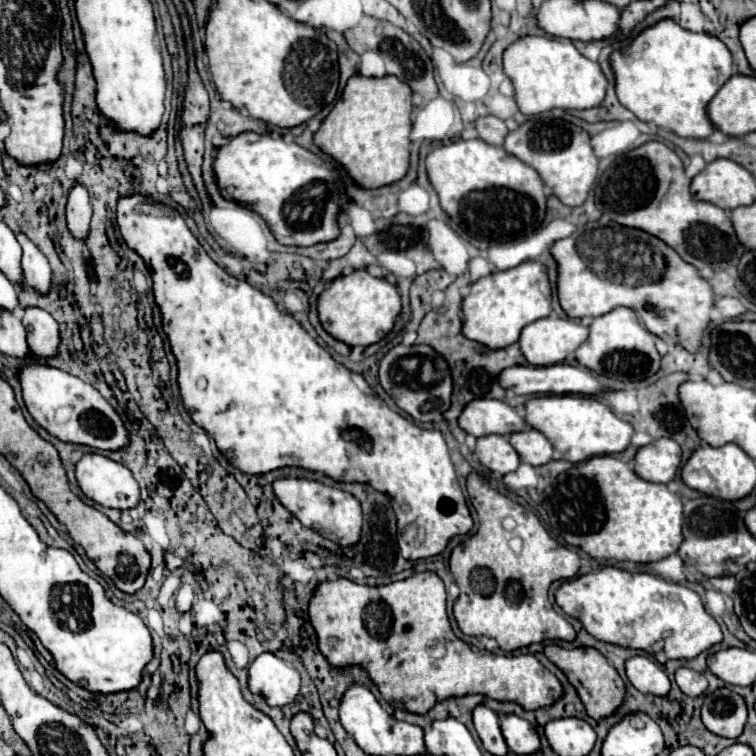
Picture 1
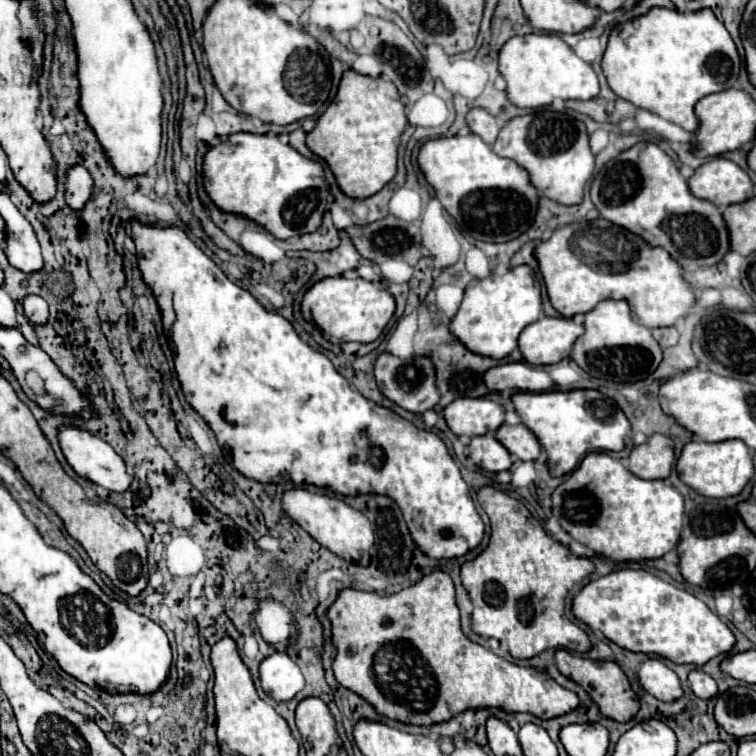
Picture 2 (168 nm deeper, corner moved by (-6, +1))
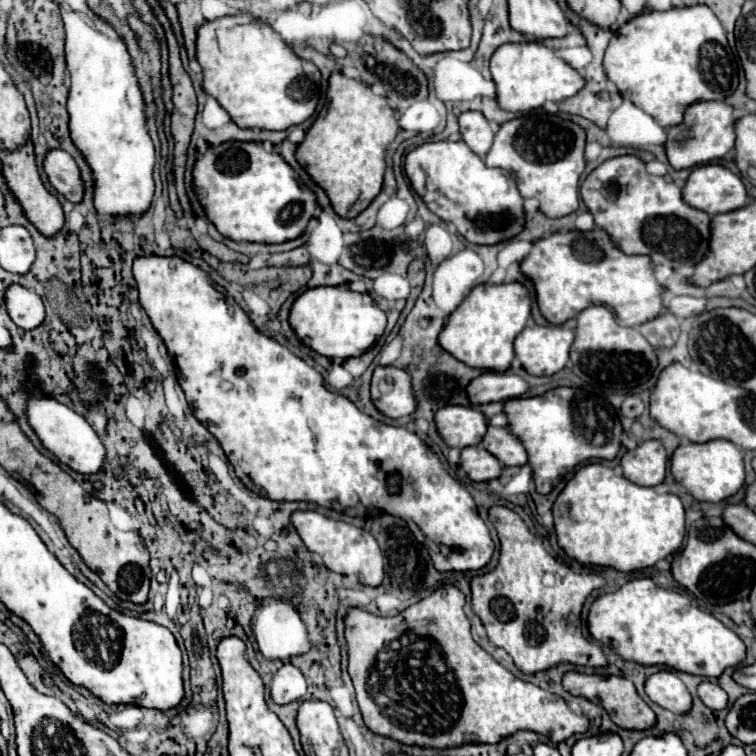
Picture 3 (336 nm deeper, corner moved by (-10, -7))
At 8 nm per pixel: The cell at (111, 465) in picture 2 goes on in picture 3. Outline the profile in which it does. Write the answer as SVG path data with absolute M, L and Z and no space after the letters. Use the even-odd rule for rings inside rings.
M30 387L30 389L32 389L32 397L28 399L28 419L30 419L32 429L44 443L44 447L48 451L52 451L60 463L74 469L76 473L92 475L92 473L102 471L104 461L106 461L106 449L104 449L100 437L96 435L96 431L86 423L86 419L80 417L78 413L74 413L72 409L68 409L66 405L54 401L50 397L44 397L38 389L34 389L34 387Z

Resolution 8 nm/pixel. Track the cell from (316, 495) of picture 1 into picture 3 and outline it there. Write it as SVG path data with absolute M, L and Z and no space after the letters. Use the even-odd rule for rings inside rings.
M318 511L292 513L292 525L296 527L308 551L318 553L330 571L342 573L342 575L356 575L362 585L370 585L370 587L376 587L382 583L382 577L384 577L382 551L370 531L350 525L346 521L334 521Z

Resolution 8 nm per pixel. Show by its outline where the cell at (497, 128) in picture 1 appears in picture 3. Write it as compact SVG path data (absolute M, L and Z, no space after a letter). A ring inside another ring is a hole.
M466 111L460 115L460 133L462 139L468 143L472 151L476 151L480 157L484 157L494 141L494 131L490 129L490 123L486 117L478 111Z

